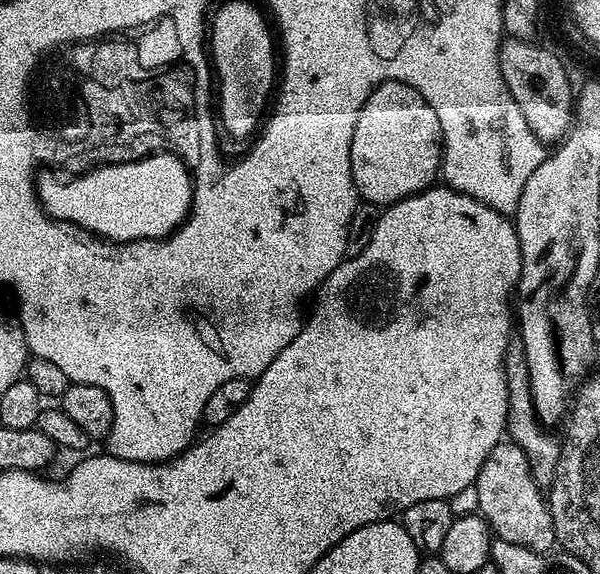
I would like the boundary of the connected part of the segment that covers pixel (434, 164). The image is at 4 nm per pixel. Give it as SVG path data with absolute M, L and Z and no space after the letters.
M385 80L375 88L368 102L364 102L356 118L356 130L352 134L350 147L350 169L354 187L358 189L358 195L365 203L379 206L395 204L406 196L426 191L439 179L443 151L440 118L436 118L434 107L412 86L395 80Z

